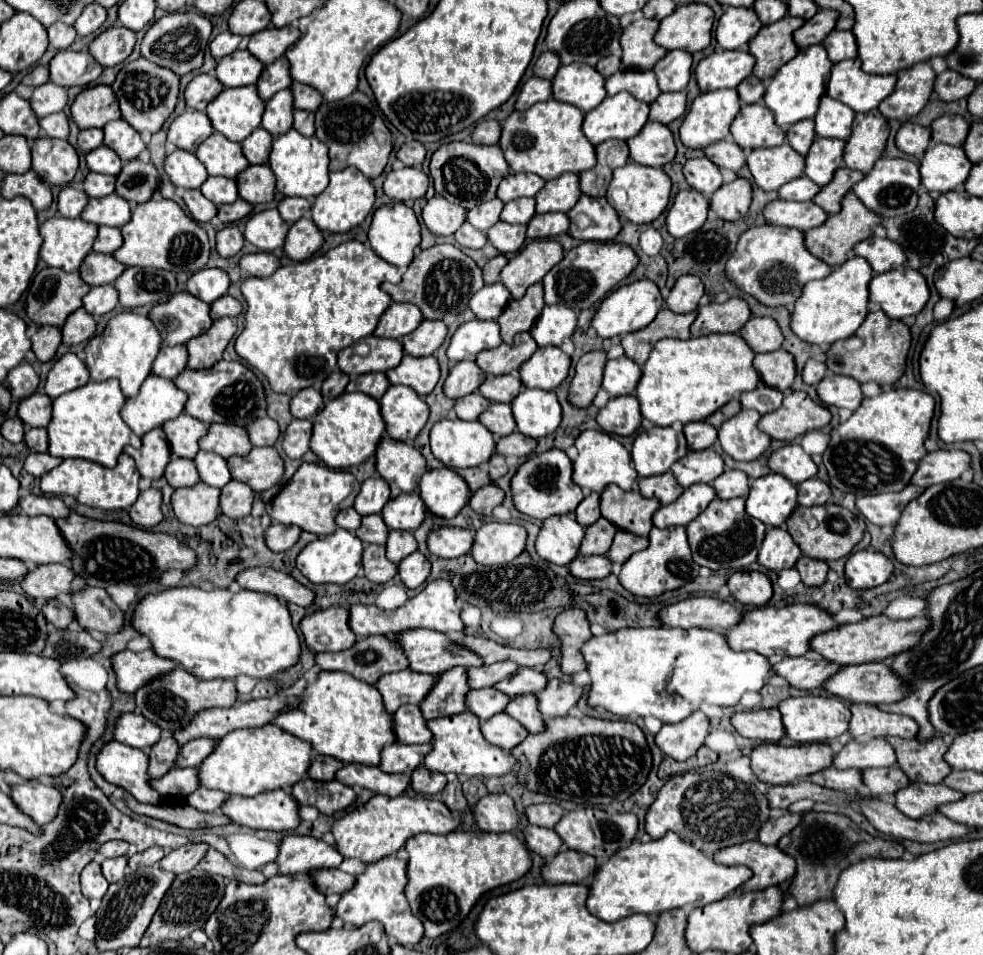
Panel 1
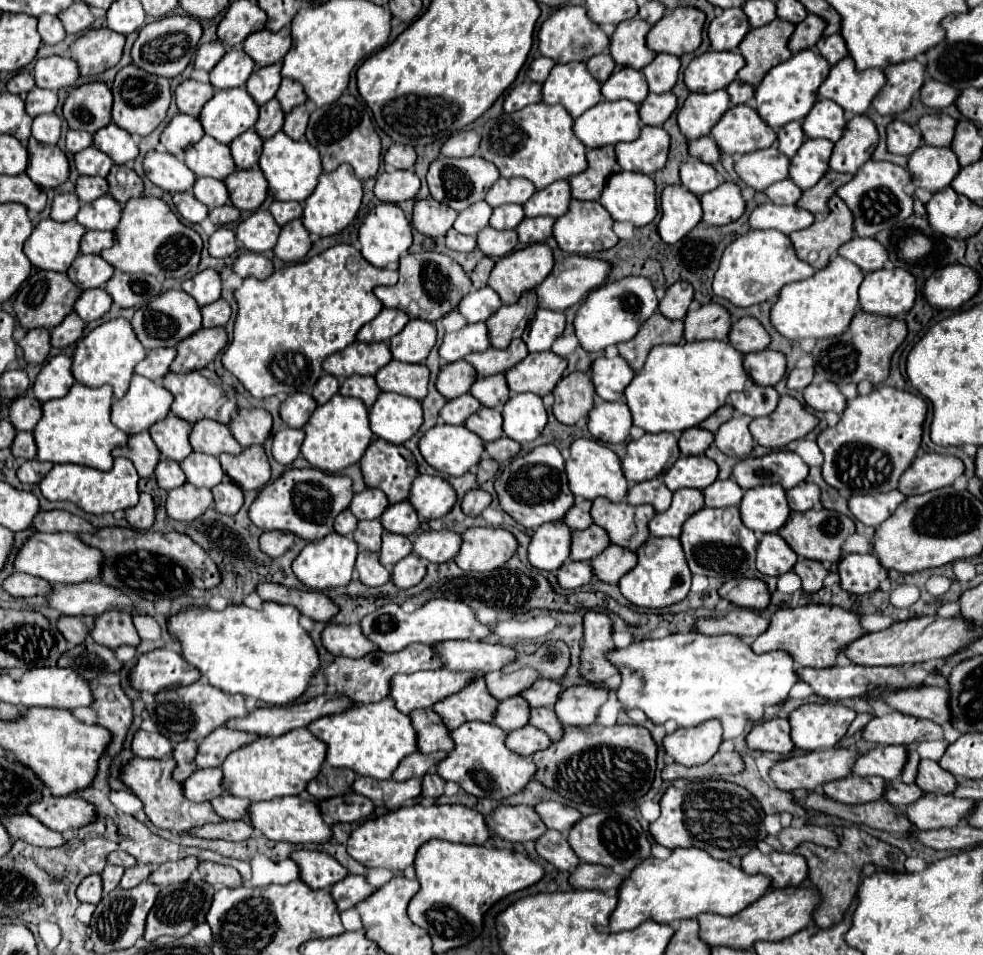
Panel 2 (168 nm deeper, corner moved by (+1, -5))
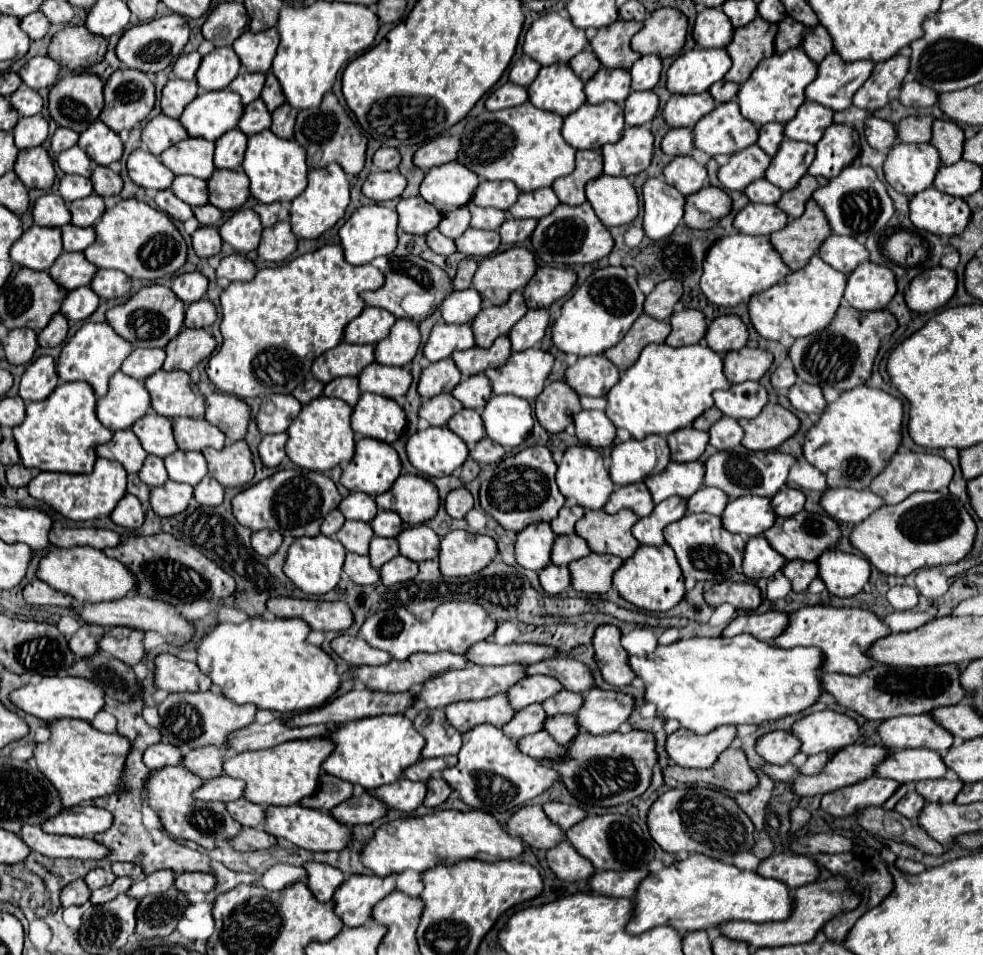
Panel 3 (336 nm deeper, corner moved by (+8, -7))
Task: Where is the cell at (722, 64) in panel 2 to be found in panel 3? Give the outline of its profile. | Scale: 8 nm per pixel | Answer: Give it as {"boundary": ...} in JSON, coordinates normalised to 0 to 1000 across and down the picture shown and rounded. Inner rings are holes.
{"boundary":[[[703,51],[691,58],[679,74],[683,97],[715,97],[744,72],[738,51]]]}

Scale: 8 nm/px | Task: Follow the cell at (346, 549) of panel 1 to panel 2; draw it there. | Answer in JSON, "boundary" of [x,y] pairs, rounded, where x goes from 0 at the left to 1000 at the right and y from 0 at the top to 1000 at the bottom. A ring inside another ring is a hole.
{"boundary":[[[336,558],[326,566],[313,569],[305,581],[299,585],[297,590],[297,598],[299,602],[315,617],[319,619],[330,619],[330,617],[338,617],[338,615],[346,615],[346,613],[354,613],[358,606],[358,598],[360,598],[360,587],[362,587],[362,579],[364,579],[364,571],[360,564],[348,562],[344,558]]]}

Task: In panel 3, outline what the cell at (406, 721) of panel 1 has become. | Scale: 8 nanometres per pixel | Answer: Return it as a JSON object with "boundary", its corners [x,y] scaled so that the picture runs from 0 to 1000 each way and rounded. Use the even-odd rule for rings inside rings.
{"boundary":[[[430,742],[420,753],[420,761],[432,772],[430,795],[465,791],[469,784],[469,768],[461,763],[449,742]]]}

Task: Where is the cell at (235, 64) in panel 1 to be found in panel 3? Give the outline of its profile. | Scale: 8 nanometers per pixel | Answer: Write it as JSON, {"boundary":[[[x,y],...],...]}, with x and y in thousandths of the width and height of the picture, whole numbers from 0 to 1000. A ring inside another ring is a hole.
{"boundary":[[[223,49],[207,60],[207,66],[200,74],[200,87],[207,95],[231,93],[235,85],[243,79],[245,66],[235,49]]]}

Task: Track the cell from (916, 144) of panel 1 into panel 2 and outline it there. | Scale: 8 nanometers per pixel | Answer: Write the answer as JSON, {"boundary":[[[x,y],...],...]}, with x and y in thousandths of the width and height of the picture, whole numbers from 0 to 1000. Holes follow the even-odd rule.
{"boundary":[[[911,125],[905,127],[901,139],[903,139],[903,158],[911,162],[926,162],[938,150],[936,139],[930,137],[920,127],[911,127]]]}

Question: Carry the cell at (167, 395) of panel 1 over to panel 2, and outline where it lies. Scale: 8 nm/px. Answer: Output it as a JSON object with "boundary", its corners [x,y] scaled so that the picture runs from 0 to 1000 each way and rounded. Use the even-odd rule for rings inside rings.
{"boundary":[[[136,391],[128,414],[114,422],[114,443],[126,453],[136,455],[167,439],[173,432],[173,424],[173,409]]]}

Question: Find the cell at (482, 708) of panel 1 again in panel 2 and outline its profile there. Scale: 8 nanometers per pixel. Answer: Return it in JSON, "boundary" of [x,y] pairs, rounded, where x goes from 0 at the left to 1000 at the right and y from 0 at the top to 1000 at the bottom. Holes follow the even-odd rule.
{"boundary":[[[521,730],[519,734],[509,734],[503,757],[513,765],[523,765],[539,755],[539,738],[533,730]]]}

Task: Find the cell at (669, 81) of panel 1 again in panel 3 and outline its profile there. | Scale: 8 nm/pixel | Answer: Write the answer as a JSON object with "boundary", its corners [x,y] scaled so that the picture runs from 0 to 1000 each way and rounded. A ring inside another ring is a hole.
{"boundary":[[[654,58],[644,70],[642,70],[642,95],[660,95],[670,87],[674,66],[668,58]]]}

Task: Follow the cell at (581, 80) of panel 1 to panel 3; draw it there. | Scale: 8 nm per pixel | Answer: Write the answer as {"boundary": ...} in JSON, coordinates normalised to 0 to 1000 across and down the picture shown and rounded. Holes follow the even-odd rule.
{"boundary":[[[565,66],[550,70],[546,83],[536,91],[536,97],[544,112],[577,123],[597,106],[593,91],[595,87],[581,74],[579,68]]]}

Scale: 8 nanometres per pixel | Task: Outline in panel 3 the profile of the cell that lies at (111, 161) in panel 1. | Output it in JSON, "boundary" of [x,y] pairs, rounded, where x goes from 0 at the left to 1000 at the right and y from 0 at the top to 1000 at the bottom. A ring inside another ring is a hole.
{"boundary":[[[78,152],[68,156],[68,158],[64,158],[64,160],[60,160],[58,173],[66,181],[76,181],[76,183],[82,183],[82,185],[93,185],[93,179],[95,179],[93,164]]]}

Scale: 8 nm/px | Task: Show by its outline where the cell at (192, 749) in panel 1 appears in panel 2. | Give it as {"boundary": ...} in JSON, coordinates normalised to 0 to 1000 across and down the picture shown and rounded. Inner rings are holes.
{"boundary":[[[232,761],[220,763],[201,782],[201,803],[224,803],[236,786],[254,780],[260,774],[262,774],[260,768],[250,768]]]}

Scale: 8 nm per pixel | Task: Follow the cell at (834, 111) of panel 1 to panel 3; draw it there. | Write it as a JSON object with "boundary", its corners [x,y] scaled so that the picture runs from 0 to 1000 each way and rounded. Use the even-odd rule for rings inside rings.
{"boundary":[[[819,106],[813,112],[809,125],[799,131],[799,143],[829,152],[843,131],[847,131],[847,116],[841,116],[841,112],[833,112],[831,108]]]}

